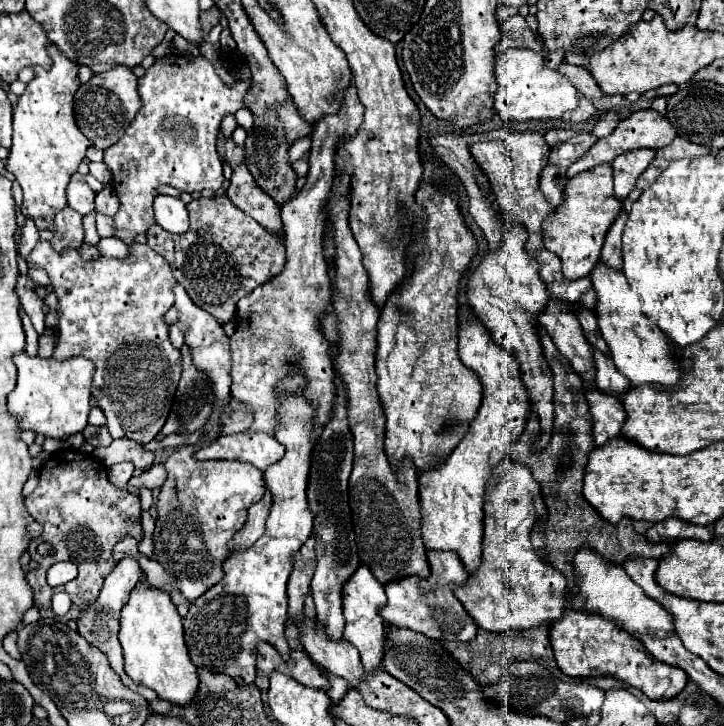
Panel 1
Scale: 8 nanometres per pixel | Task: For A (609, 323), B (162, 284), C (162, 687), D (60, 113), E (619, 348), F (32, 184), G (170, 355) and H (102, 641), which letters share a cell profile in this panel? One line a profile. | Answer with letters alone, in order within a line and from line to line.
A E
B G
C
D F
H

